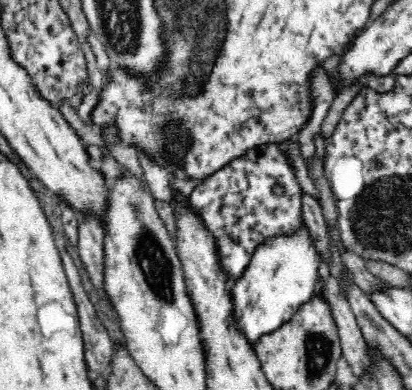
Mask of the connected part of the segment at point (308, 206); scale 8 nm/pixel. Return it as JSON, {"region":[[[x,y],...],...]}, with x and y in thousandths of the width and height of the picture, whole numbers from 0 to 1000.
{"region":[[[733,495],[733,554],[738,572],[750,582],[750,600],[760,610],[760,628],[769,636],[789,674],[803,674],[803,644],[799,641],[796,590],[779,544],[779,523],[760,503]]]}

